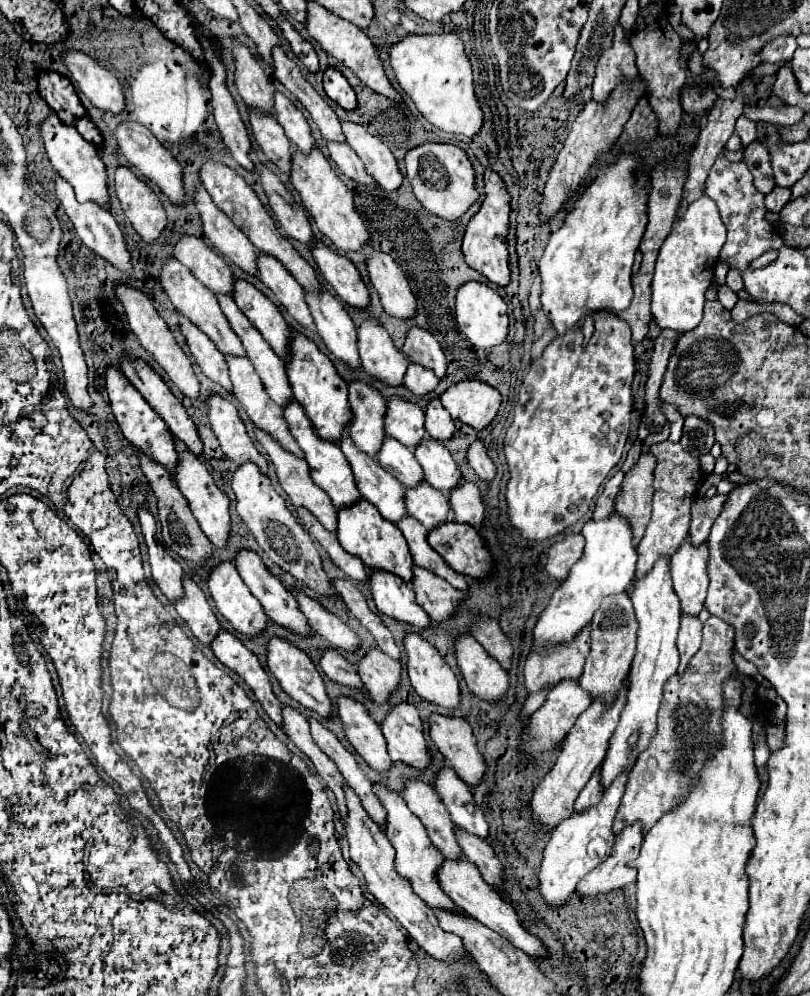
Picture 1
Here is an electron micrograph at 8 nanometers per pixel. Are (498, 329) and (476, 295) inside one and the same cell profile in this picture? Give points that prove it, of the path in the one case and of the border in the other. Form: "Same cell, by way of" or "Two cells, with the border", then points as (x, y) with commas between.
Same cell, by way of (485, 313)

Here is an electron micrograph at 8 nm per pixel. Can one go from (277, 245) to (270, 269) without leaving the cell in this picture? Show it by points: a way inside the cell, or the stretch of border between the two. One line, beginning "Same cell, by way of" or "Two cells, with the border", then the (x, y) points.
Two cells, with the border (259, 253), (267, 254), (279, 260), (279, 263), (282, 263), (282, 266), (290, 272), (305, 291)

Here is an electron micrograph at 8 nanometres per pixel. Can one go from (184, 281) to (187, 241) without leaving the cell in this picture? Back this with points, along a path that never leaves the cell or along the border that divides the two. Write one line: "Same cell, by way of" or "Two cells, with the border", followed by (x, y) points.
Two cells, with the border (173, 257), (180, 264), (186, 266), (195, 276), (195, 279), (200, 280), (217, 297)

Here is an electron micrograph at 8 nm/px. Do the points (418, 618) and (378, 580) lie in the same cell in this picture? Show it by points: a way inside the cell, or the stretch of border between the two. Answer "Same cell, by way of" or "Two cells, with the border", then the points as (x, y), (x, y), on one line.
Same cell, by way of (387, 590)

